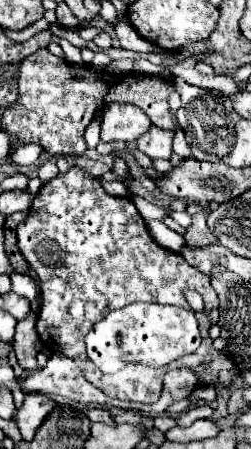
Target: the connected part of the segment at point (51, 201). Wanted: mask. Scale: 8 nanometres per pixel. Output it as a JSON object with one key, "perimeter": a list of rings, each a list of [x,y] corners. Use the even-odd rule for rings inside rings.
{"perimeter":[[[71,165],[67,173],[53,177],[39,189],[27,219],[17,225],[17,245],[41,283],[37,333],[43,347],[77,361],[87,379],[105,395],[123,401],[155,403],[161,395],[163,375],[169,369],[183,365],[199,367],[199,371],[207,375],[207,385],[229,387],[233,383],[233,361],[223,355],[223,351],[213,349],[209,339],[211,323],[205,313],[219,307],[219,297],[211,287],[211,279],[201,271],[195,271],[195,267],[191,267],[179,253],[157,245],[133,201],[129,197],[111,197],[105,193],[99,179],[83,167]],[[185,291],[197,291],[205,301],[205,311],[201,313],[203,341],[195,353],[169,363],[167,371],[135,365],[135,373],[123,371],[115,375],[103,375],[91,359],[87,359],[85,335],[111,309],[135,301],[167,303],[189,309]]]}

